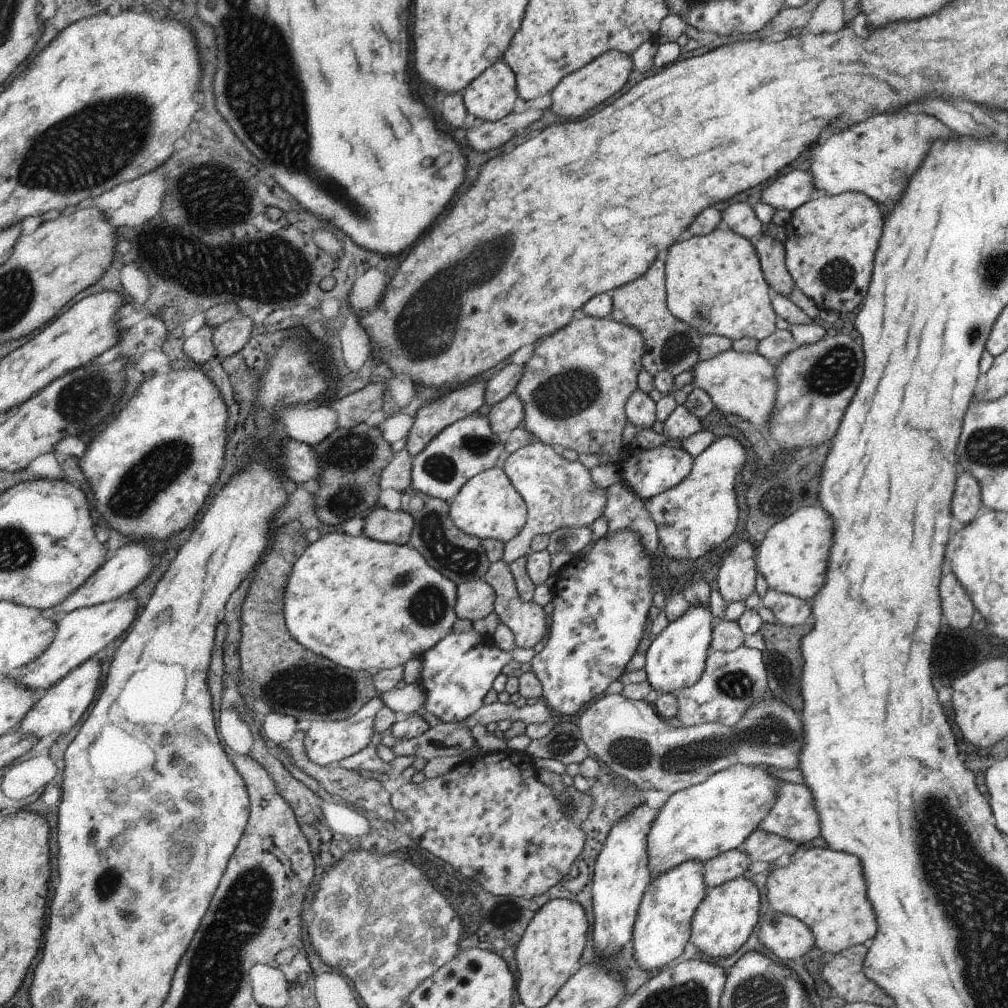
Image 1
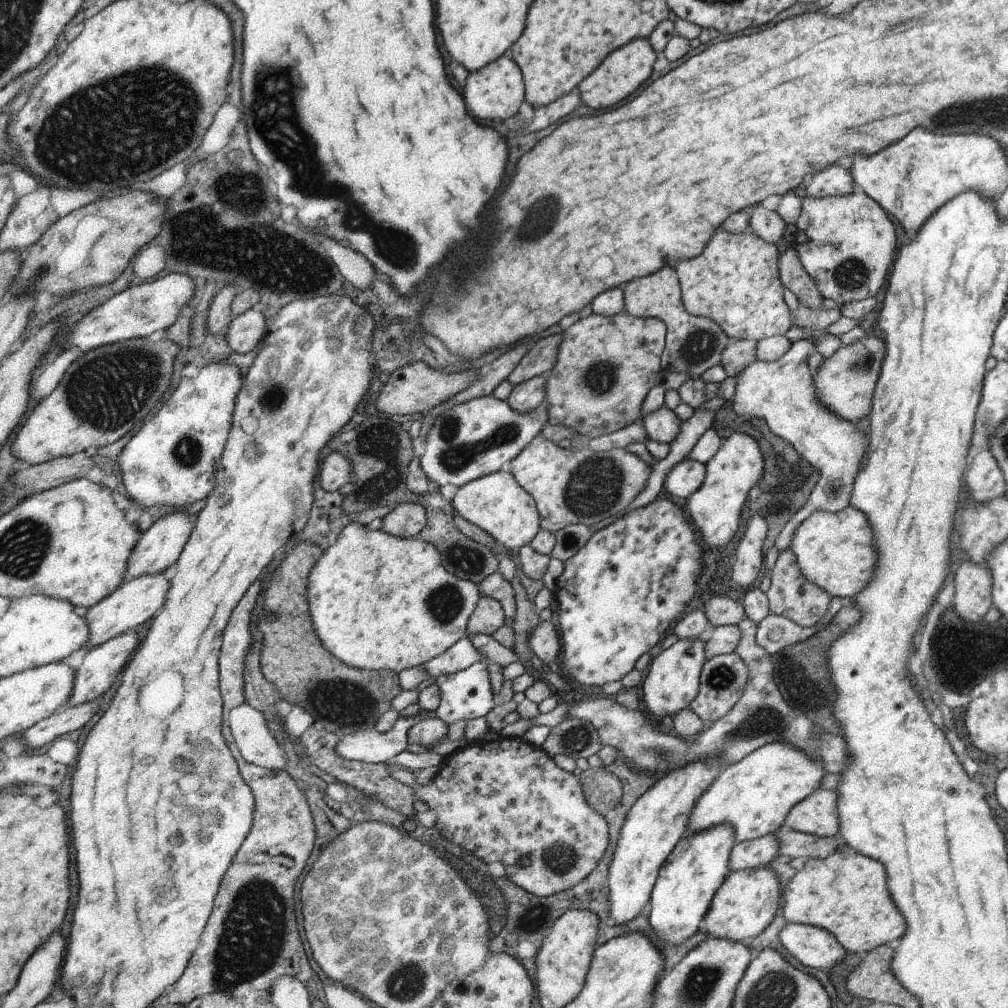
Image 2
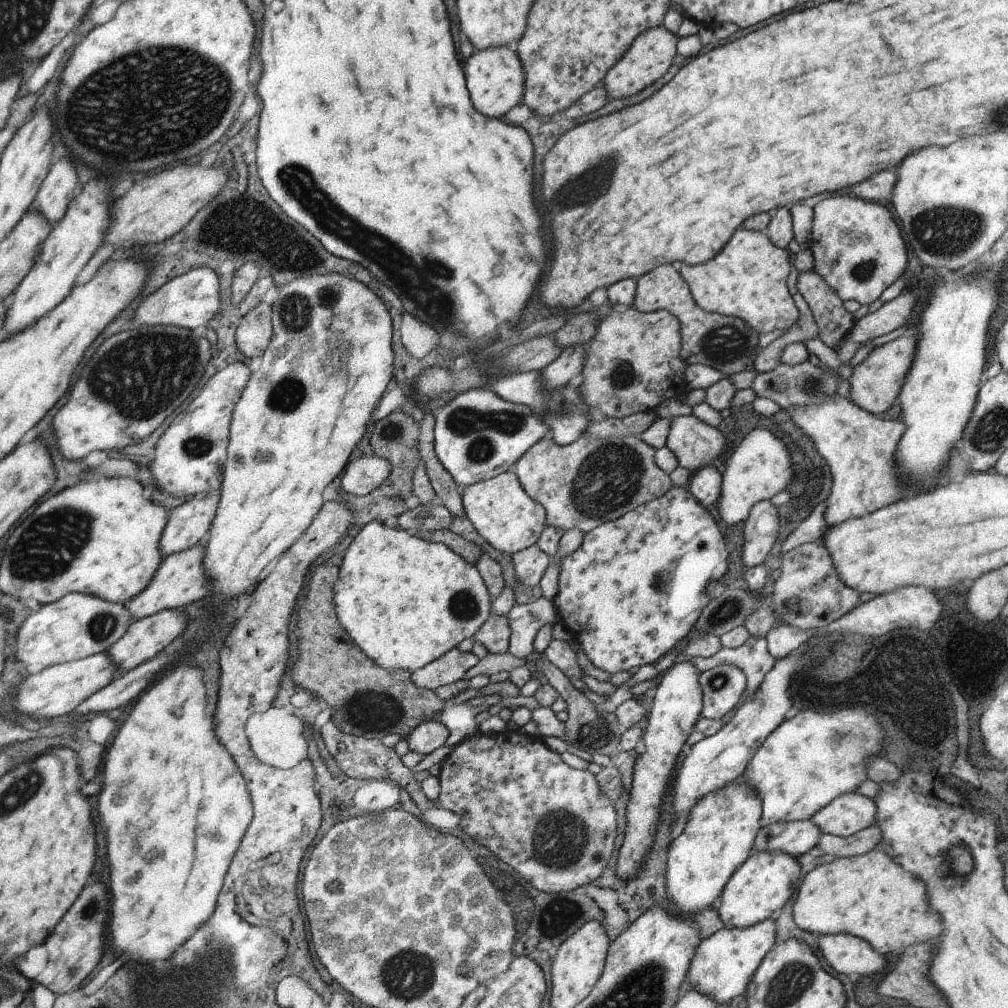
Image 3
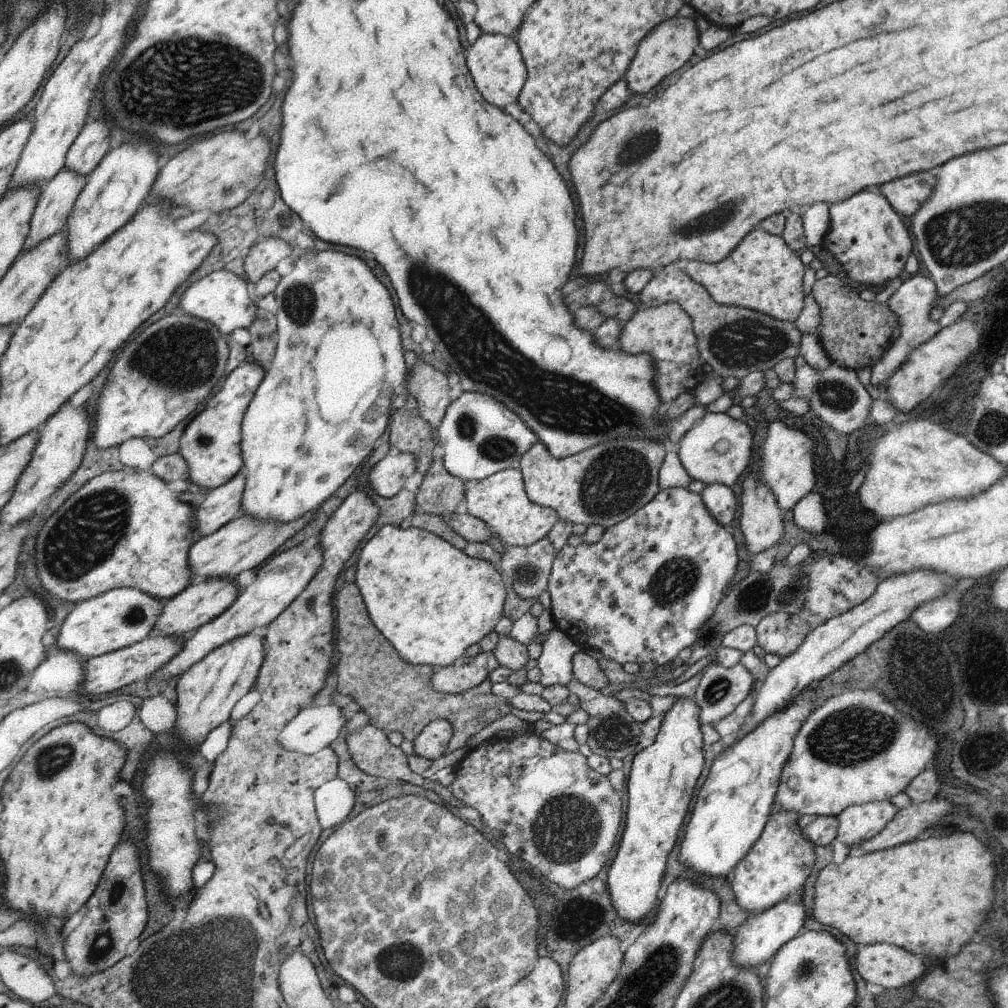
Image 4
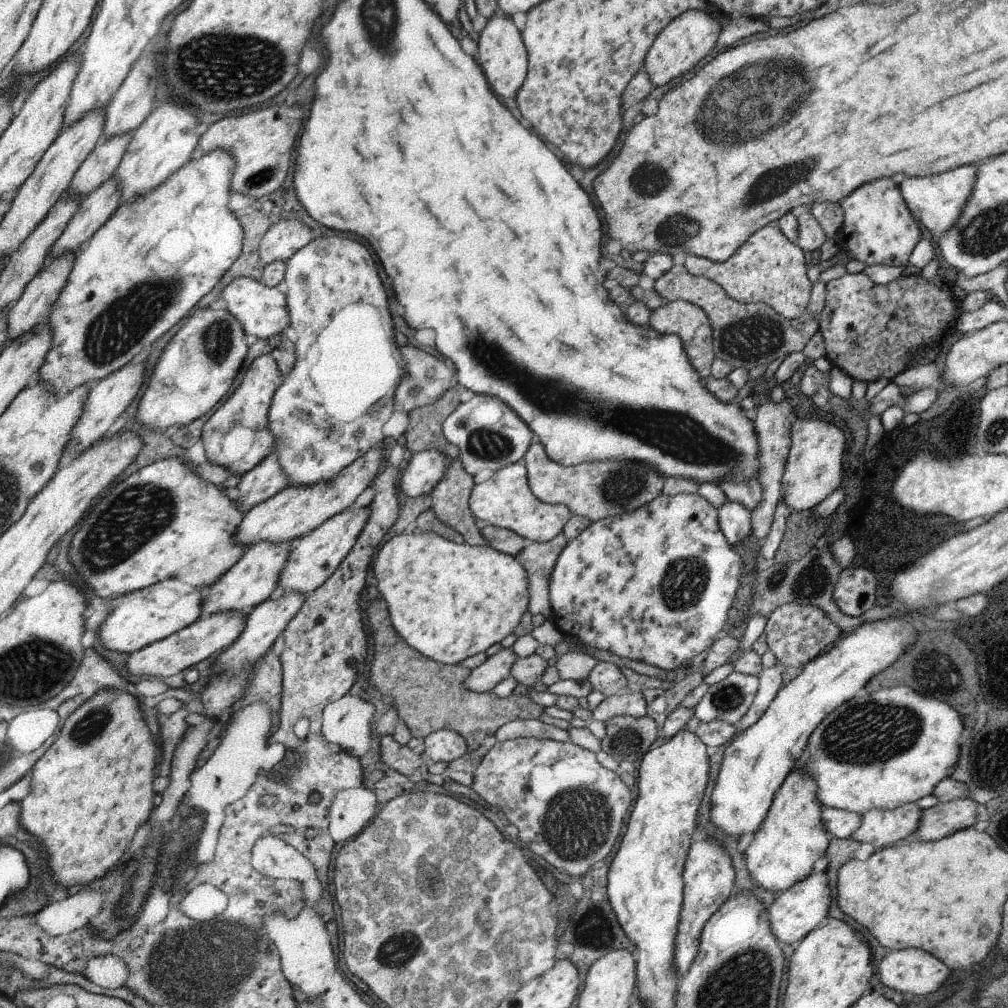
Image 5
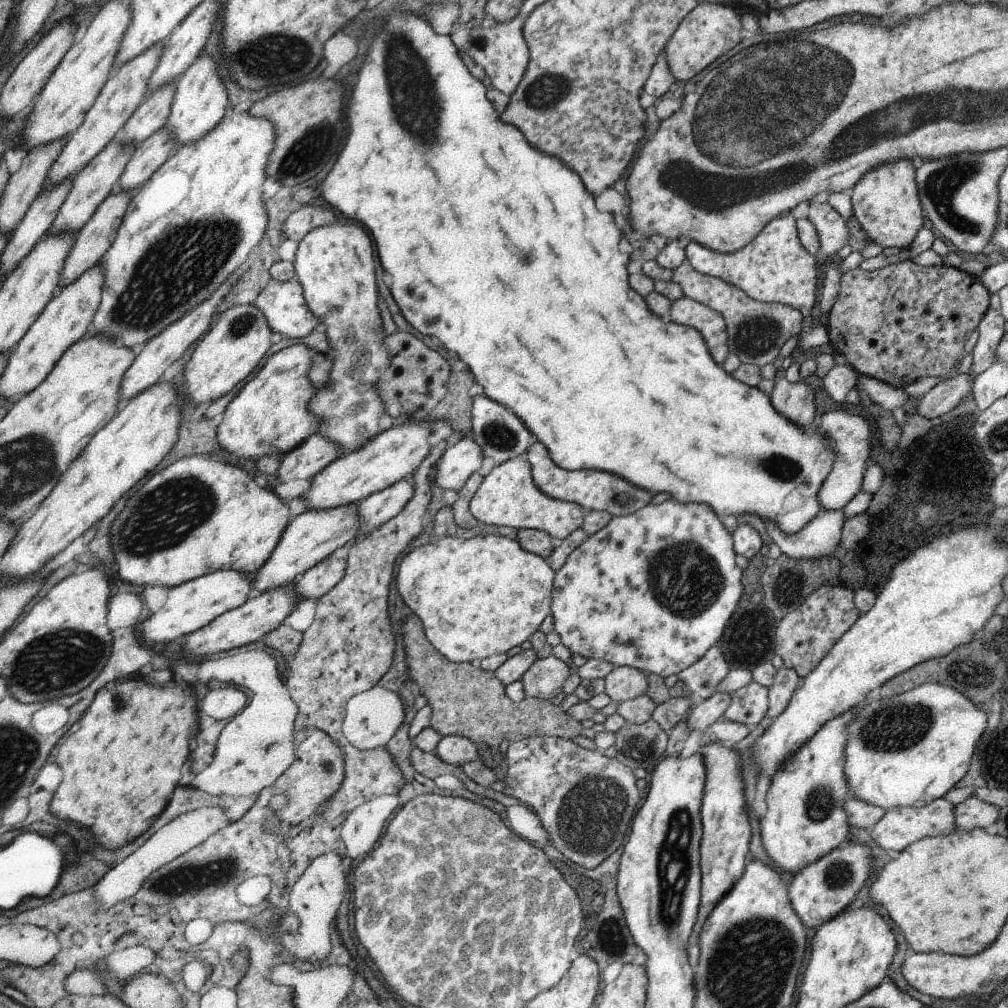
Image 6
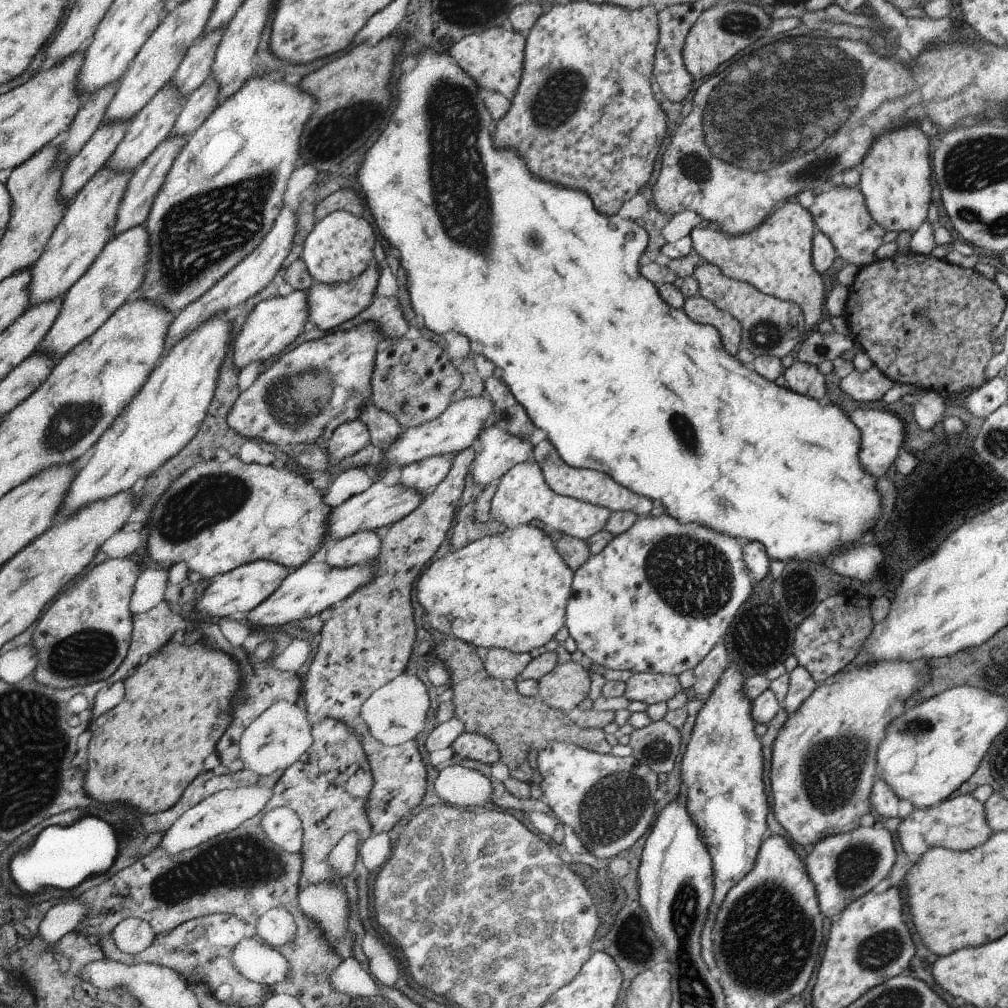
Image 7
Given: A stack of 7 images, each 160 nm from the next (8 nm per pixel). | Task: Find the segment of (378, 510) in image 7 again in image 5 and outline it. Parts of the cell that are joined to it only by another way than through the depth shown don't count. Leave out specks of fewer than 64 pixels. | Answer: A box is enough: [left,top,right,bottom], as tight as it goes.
[203,539,295,616]

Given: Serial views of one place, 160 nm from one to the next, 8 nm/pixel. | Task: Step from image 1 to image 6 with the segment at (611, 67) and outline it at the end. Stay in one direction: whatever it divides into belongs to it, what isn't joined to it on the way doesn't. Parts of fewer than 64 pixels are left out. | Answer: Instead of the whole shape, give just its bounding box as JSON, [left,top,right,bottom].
[664,2,745,81]

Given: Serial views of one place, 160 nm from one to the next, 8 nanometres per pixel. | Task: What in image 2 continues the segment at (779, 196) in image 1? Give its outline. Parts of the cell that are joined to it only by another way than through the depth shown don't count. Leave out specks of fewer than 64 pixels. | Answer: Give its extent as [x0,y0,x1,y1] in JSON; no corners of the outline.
[806,168,859,197]

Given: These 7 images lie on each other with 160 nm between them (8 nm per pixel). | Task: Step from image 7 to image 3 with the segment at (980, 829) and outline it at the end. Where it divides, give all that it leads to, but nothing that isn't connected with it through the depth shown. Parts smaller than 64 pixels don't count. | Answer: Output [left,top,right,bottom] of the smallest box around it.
[812,792,876,838]

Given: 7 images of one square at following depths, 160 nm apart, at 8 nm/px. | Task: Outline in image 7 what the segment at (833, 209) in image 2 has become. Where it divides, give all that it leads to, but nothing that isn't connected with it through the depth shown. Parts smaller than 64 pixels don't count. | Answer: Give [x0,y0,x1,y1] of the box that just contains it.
[859,124,934,232]

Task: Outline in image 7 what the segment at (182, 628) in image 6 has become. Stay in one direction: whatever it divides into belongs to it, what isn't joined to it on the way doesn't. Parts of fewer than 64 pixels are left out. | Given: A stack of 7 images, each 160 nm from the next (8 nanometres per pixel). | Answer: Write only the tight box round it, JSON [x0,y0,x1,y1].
[197,560,292,621]

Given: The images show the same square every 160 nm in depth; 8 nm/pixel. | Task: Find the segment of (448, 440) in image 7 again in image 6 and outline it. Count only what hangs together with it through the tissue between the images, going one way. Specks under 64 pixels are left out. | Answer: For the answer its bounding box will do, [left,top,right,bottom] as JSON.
[302,421,432,512]

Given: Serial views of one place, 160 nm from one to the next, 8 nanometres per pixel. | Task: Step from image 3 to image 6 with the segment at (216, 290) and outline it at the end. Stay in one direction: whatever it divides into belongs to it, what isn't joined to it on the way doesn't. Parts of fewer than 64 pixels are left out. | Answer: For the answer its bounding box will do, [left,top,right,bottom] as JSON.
[249,278,320,339]

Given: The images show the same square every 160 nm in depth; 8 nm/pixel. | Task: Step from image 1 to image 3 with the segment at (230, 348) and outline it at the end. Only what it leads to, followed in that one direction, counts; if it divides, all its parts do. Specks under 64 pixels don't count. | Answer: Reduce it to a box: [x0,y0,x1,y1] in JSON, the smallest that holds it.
[236,302,273,358]

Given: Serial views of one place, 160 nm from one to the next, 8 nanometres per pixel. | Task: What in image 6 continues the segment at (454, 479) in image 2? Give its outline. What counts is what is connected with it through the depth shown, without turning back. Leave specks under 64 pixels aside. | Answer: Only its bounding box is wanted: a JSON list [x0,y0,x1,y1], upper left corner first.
[470,393,533,465]

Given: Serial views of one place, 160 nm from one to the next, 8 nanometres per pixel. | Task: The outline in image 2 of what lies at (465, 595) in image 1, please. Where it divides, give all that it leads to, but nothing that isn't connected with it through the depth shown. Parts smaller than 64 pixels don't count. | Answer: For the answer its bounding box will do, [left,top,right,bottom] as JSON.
[467,594,506,635]

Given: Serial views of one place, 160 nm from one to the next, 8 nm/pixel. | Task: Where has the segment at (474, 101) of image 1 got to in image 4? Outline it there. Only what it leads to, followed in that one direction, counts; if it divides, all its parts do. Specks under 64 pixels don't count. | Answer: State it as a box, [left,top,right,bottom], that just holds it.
[468,34,527,108]

